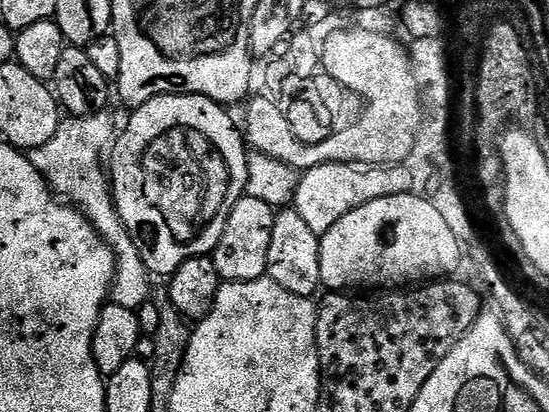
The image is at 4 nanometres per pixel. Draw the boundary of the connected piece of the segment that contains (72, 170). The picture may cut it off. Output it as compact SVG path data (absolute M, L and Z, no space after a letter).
M104 111L88 117L68 116L60 120L57 135L53 135L53 139L49 139L49 143L44 143L42 147L30 150L29 156L33 167L37 167L52 190L82 210L91 226L115 253L114 304L138 307L148 304L150 297L147 296L151 293L151 285L147 282L149 274L135 240L129 235L125 223L121 223L104 158L103 161L99 158L99 145L110 146L117 133L117 125L115 129L115 121L109 114Z

